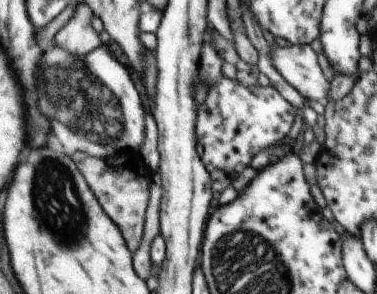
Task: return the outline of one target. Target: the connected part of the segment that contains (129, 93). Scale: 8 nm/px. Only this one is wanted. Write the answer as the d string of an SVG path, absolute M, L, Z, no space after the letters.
M104 43L86 56L73 55L58 45L53 45L48 52L44 51L34 75L36 104L39 112L47 117L64 154L71 157L75 152L83 152L103 159L126 150L139 150L145 137L145 113L142 98L130 76L132 70L110 55Z

